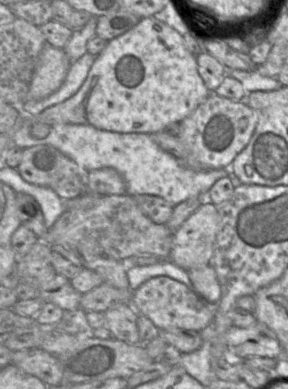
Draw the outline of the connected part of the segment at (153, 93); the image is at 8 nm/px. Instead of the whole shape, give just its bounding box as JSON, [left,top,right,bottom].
[29,17,211,133]

